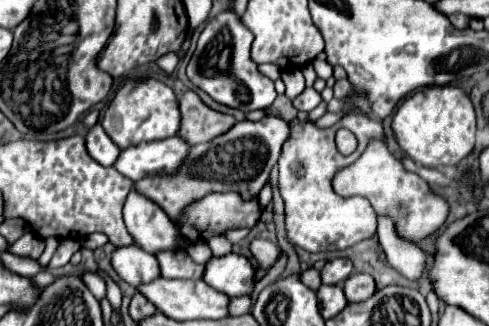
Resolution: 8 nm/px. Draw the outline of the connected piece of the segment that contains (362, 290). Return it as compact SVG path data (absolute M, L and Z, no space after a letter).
M352 274L344 282L344 294L348 302L364 302L376 292L374 278L368 274Z

